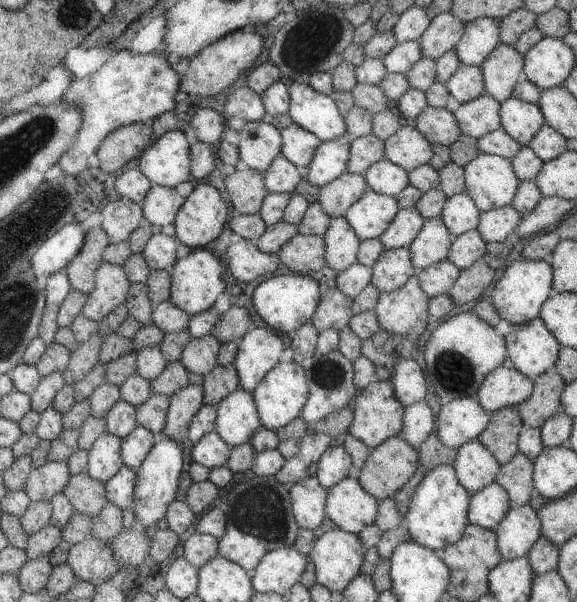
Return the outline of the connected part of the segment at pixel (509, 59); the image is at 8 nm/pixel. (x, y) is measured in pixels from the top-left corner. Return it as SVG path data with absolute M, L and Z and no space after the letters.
M498 44L479 66L483 78L484 95L492 97L498 104L512 96L514 85L523 77L523 58L506 44Z

